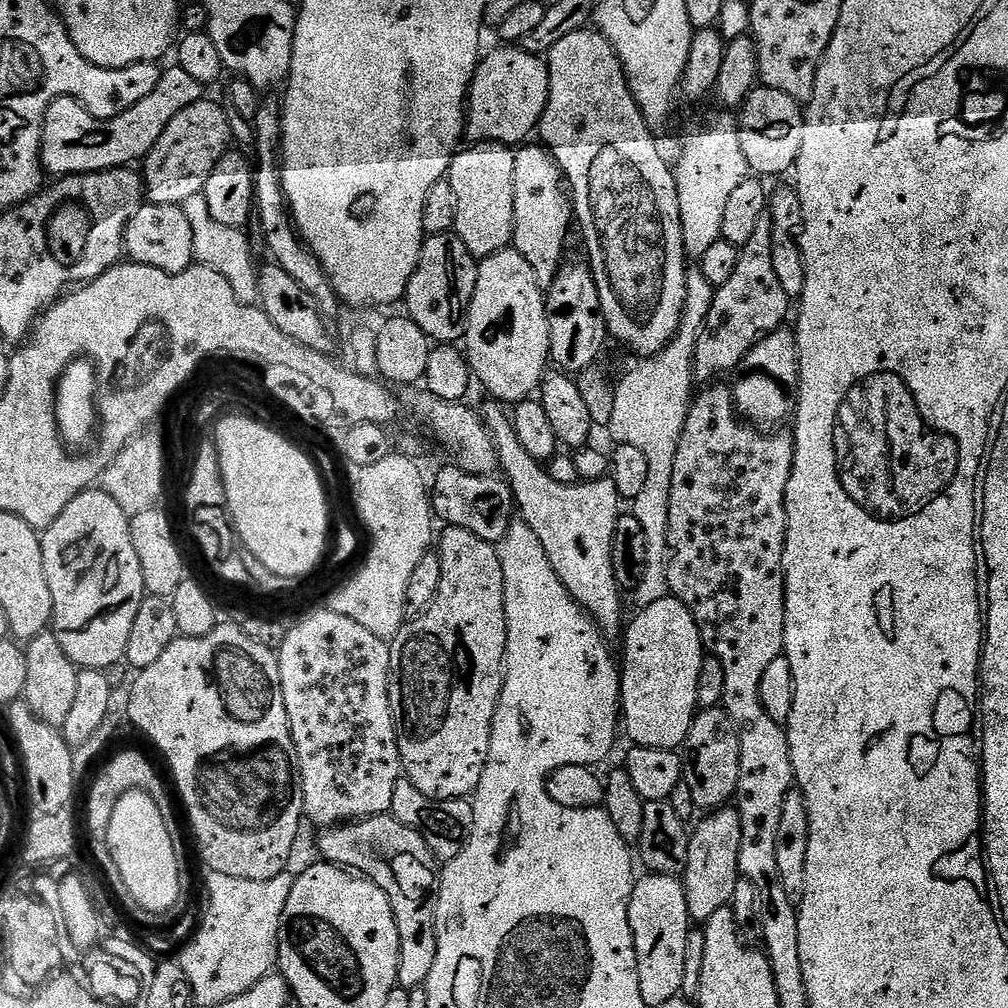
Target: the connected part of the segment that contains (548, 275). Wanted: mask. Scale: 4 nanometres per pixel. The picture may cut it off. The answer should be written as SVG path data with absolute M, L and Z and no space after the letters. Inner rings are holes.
M524 146L514 162L514 251L524 260L541 285L548 286L561 271L560 259L568 244L568 227L574 224L574 205L564 173L543 147Z

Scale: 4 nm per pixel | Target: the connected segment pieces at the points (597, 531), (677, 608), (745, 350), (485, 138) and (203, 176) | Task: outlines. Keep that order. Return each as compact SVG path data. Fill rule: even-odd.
M488 402L482 408L482 419L496 443L496 459L515 496L515 507L524 515L523 523L542 542L542 550L552 563L552 569L576 599L577 604L596 621L605 633L621 631L620 595L612 565L612 543L616 522L622 515L622 501L611 478L562 486L550 478L541 461L530 458L518 442L518 434L510 423L510 416L499 403Z
M668 595L666 598L662 598L658 602L654 602L654 606L646 606L639 609L635 613L637 616L633 618L632 625L627 628L623 633L624 636L624 662L622 658L622 671L619 673L620 680L620 703L622 705L622 728L633 741L633 745L642 748L657 748L658 750L666 750L671 752L679 749L683 745L684 741L688 739L688 731L692 725L692 717L696 715L698 711L698 705L696 703L696 695L698 694L698 678L700 677L700 671L704 665L706 659L706 649L702 638L700 637L700 626L696 623L696 619L690 614L690 610L680 600L677 600L675 596Z
M765 218L758 222L754 238L743 245L736 261L736 269L712 302L708 315L706 334L701 335L694 350L694 372L700 376L724 376L747 361L752 348L760 340L765 340L772 332L785 327L790 301L778 274L774 274L772 257L772 222Z
M501 46L481 59L472 87L468 90L466 101L466 136L476 146L486 144L502 144L520 146L528 135L535 133L540 127L540 119L548 109L548 65L543 59L523 52L520 46Z
M204 98L199 104L192 104L186 110L182 110L182 114L178 114L174 118L174 122L170 122L170 126L166 128L162 138L158 138L158 142L150 150L150 154L142 161L144 190L151 203L159 206L184 206L203 193L212 171L230 148L228 143L232 140L232 128L228 125L229 113L225 112L218 105L211 104L208 98Z

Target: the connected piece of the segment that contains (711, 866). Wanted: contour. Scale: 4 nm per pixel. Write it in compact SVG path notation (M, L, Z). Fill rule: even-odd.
M725 806L713 811L691 833L689 860L682 873L682 883L688 915L693 921L706 922L718 910L732 903L734 886L742 878L740 875L740 847L742 846L742 822L735 807Z

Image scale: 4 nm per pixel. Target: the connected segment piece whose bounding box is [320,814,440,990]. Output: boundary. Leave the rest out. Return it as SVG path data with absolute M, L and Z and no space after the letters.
M390 814L345 822L321 832L320 852L327 863L367 877L390 898L400 939L397 985L409 990L424 988L438 954L436 893L440 891L438 864L428 843Z

